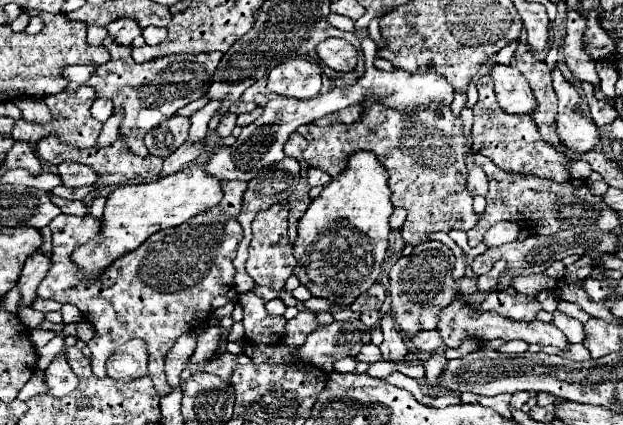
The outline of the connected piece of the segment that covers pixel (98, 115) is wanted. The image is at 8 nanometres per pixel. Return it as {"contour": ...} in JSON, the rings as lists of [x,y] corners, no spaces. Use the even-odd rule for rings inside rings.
{"contour":[[[96,99],[94,105],[92,105],[92,117],[98,119],[100,123],[104,123],[110,115],[112,115],[112,101],[108,101],[108,99]]]}

